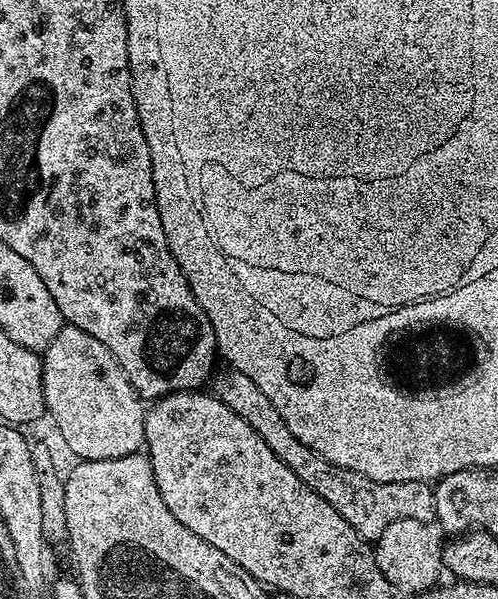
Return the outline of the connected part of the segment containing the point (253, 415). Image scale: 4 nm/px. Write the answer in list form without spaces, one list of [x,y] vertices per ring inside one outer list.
[[[231,367],[222,369],[214,377],[216,398],[226,403],[226,407],[230,407],[234,415],[246,419],[246,423],[250,423],[250,427],[258,431],[262,443],[266,443],[266,447],[270,447],[270,451],[274,451],[274,455],[278,455],[278,459],[282,459],[282,463],[286,463],[286,467],[290,467],[290,471],[294,471],[294,475],[298,475],[298,479],[302,479],[302,483],[306,483],[310,491],[322,495],[322,499],[326,499],[326,503],[330,503],[330,507],[334,507],[334,511],[338,511],[338,515],[342,515],[342,519],[346,519],[346,523],[350,523],[350,527],[354,527],[354,531],[358,531],[358,535],[365,541],[377,542],[386,527],[400,519],[416,519],[426,525],[435,522],[436,490],[429,482],[382,483],[322,459],[310,447],[306,447],[306,443],[294,439],[294,431],[286,427],[286,419],[282,419],[282,415],[274,411],[274,403],[270,403],[270,399],[262,395],[262,390],[254,384],[254,379],[249,379],[242,375],[242,371]]]

